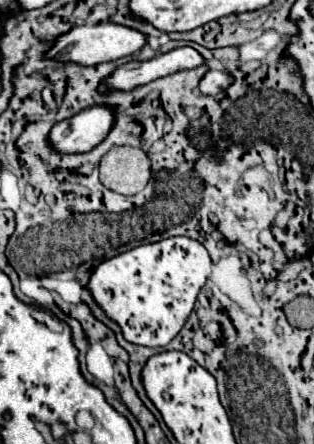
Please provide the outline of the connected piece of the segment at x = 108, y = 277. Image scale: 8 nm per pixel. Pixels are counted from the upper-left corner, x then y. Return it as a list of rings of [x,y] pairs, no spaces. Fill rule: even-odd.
[[[187,236],[167,238],[155,244],[141,244],[125,254],[105,260],[95,268],[89,290],[105,314],[115,320],[125,340],[141,346],[169,344],[189,318],[199,290],[211,276],[213,262],[207,248]],[[157,312],[169,312],[159,316]]]

